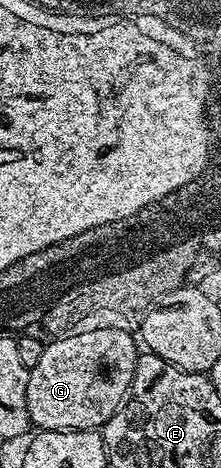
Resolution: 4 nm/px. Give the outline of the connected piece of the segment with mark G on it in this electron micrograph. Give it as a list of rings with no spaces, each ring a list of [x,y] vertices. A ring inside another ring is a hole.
[[[98,328],[94,332],[49,341],[38,364],[28,372],[28,421],[40,430],[99,431],[122,405],[132,383],[138,342],[129,331]]]

